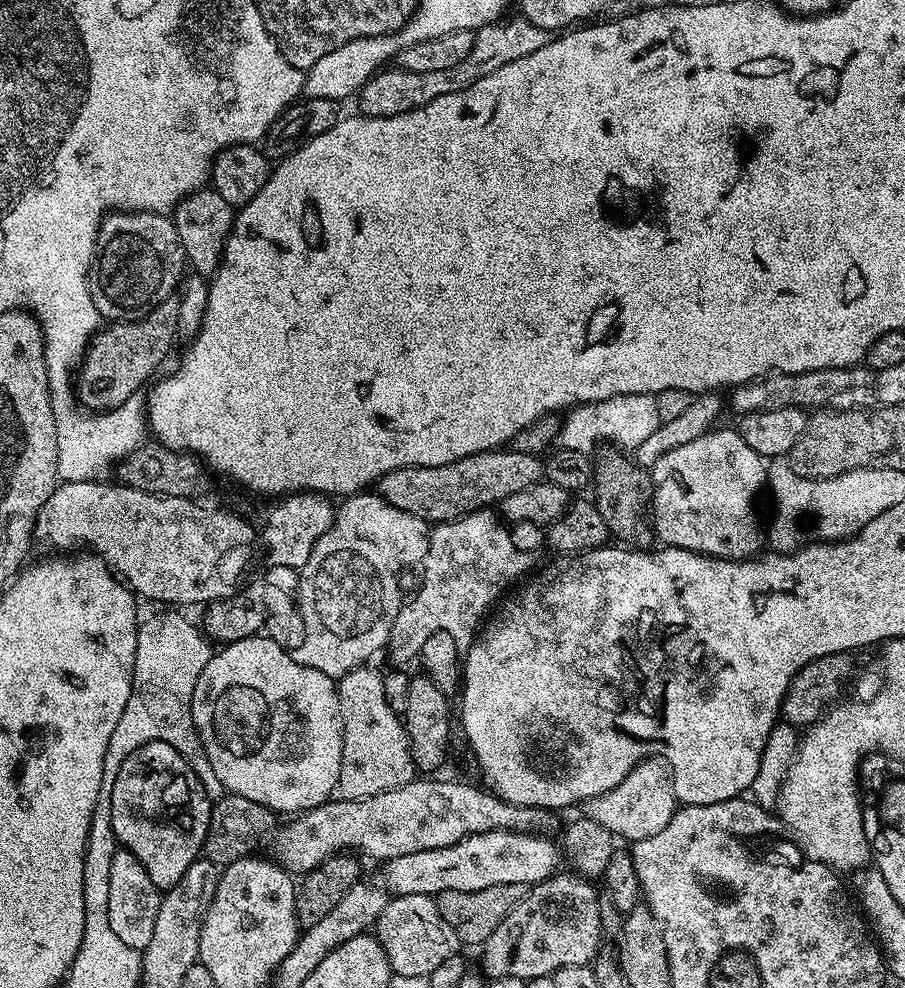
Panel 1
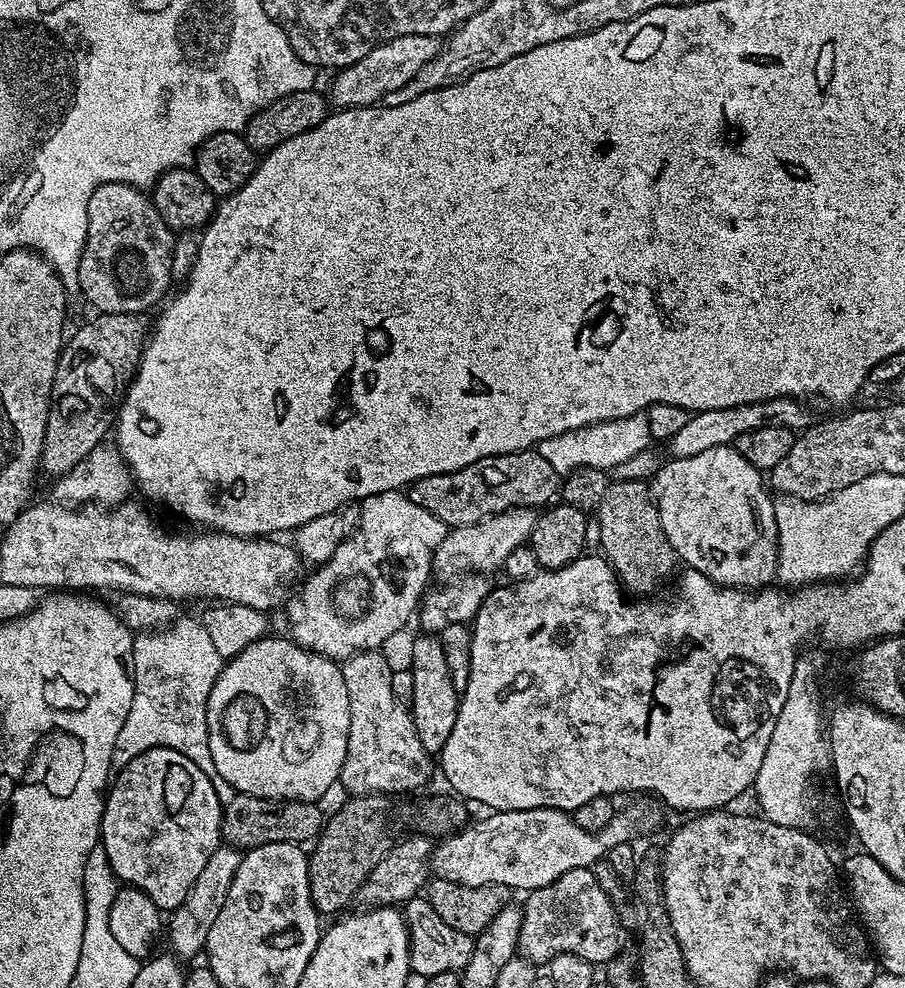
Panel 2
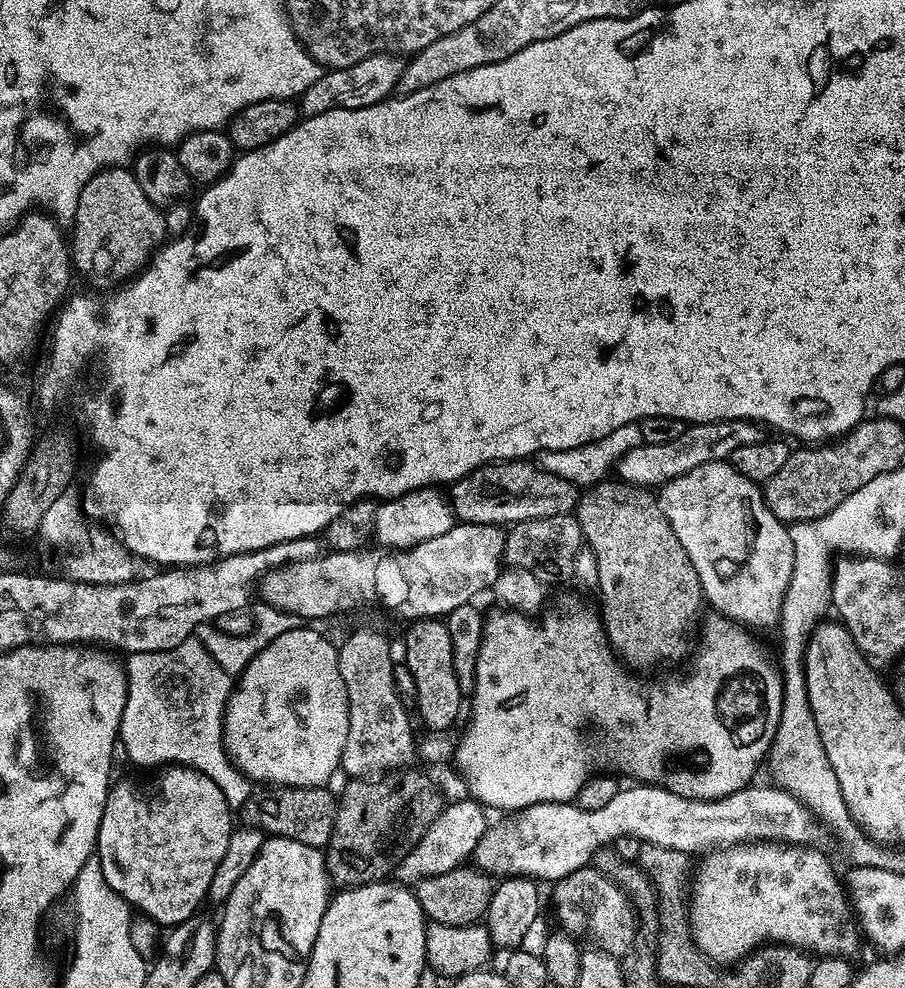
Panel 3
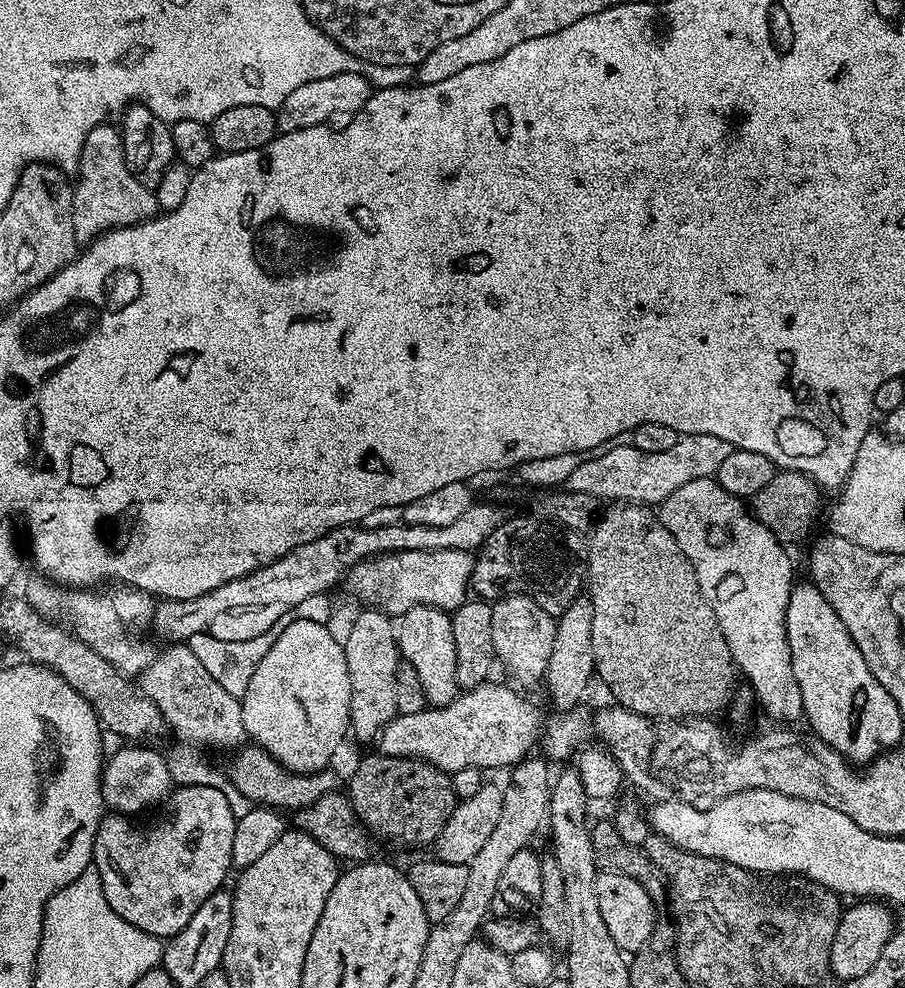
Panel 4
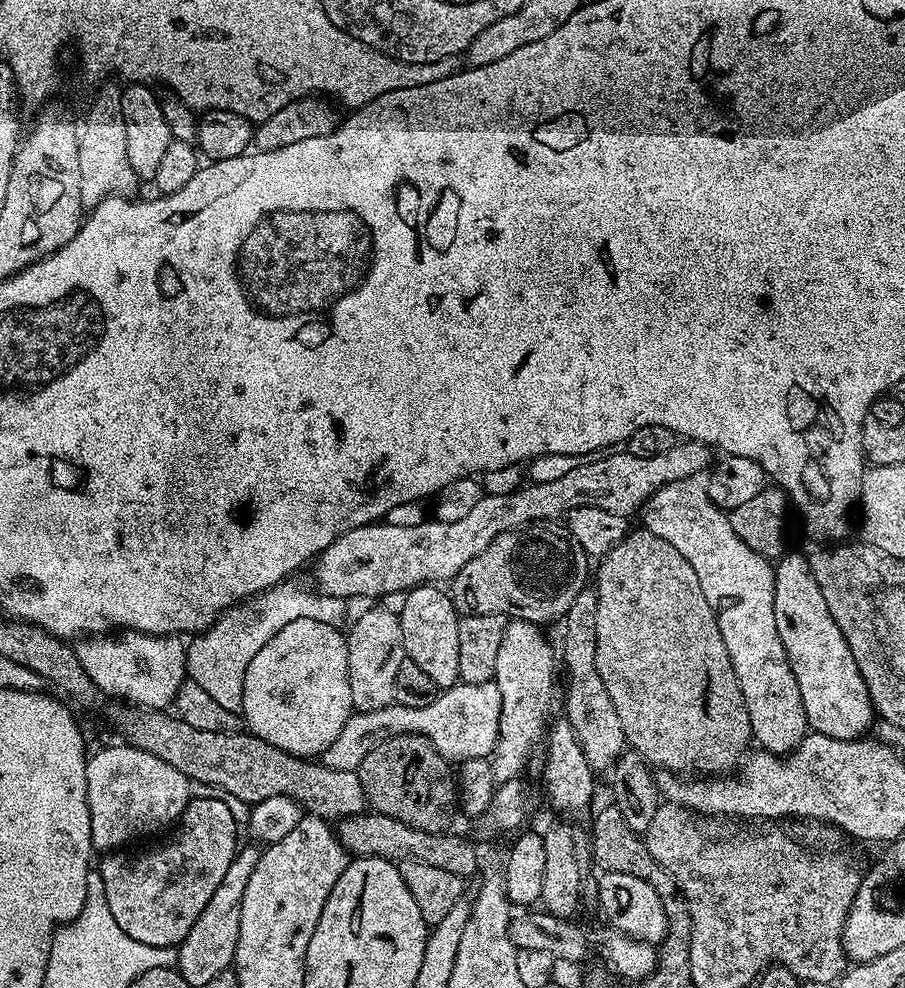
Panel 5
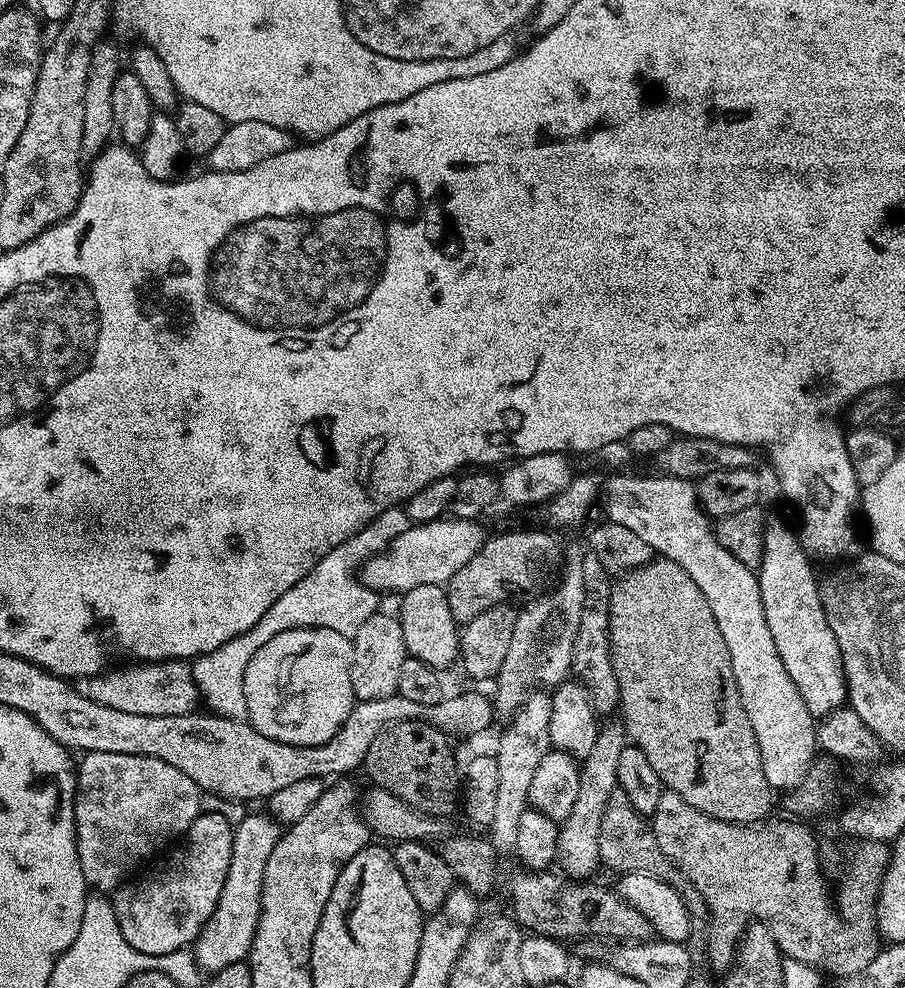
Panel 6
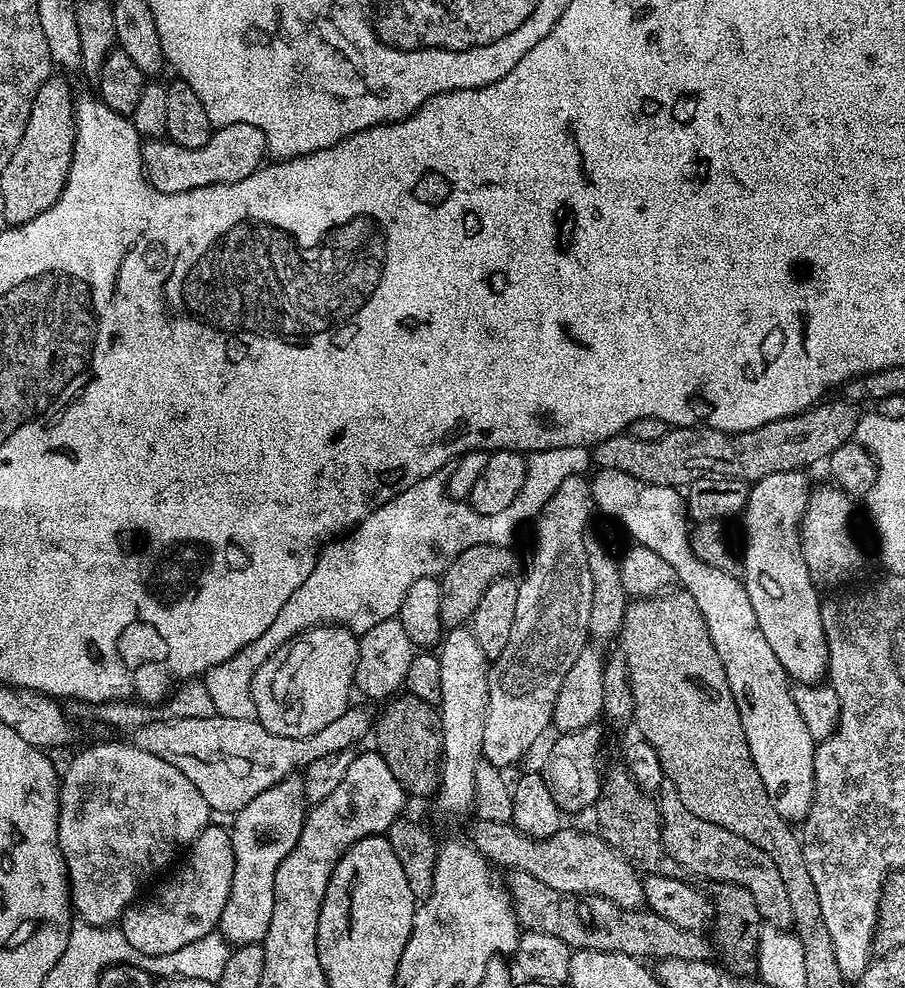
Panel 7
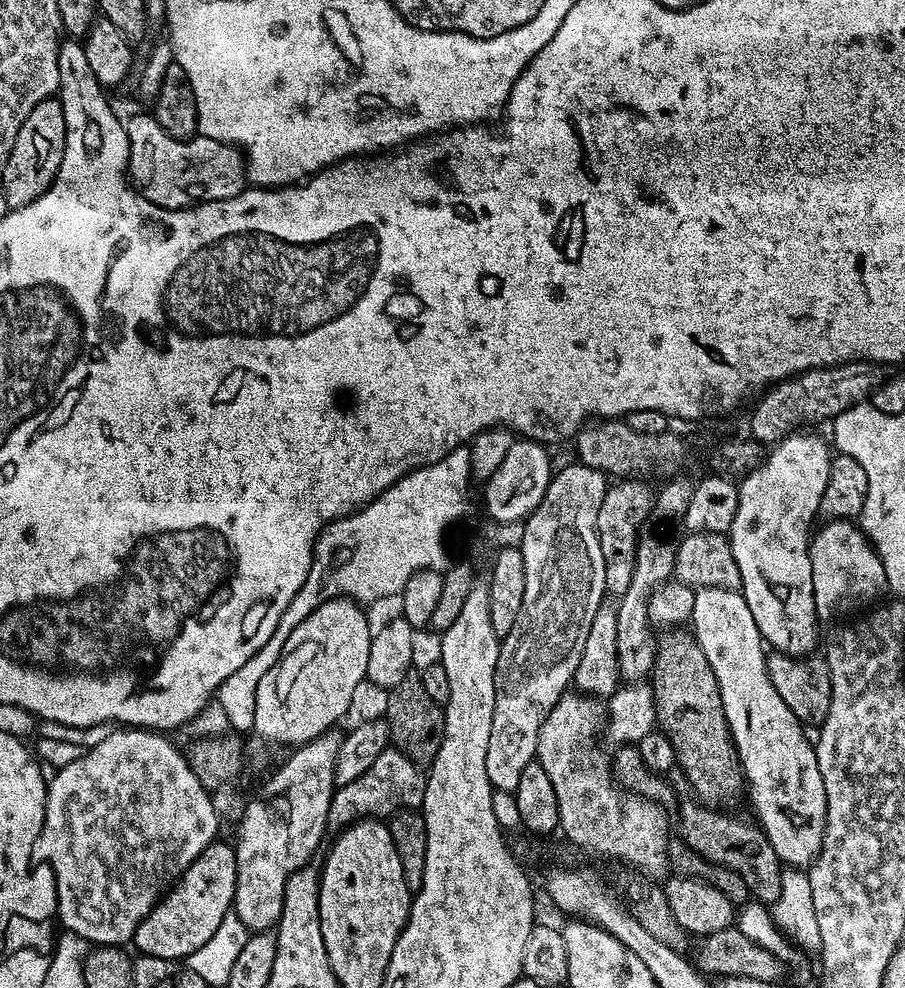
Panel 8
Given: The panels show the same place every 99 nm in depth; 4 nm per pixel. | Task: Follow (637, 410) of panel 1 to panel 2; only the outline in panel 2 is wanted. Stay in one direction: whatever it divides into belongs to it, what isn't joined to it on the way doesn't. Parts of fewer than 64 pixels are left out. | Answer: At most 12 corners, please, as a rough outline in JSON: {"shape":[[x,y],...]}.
{"shape":[[644,412],[546,438],[554,470],[609,470],[653,443]]}

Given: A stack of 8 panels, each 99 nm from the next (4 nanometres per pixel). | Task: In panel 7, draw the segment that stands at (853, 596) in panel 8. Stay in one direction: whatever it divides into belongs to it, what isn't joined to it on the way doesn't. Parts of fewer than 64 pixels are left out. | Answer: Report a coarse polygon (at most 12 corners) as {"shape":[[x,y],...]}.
{"shape":[[813,487],[800,549],[821,589],[860,572],[853,497]]}

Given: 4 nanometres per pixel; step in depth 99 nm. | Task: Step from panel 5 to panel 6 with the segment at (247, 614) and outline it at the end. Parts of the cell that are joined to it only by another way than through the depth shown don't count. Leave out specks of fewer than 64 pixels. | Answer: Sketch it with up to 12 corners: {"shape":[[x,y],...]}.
{"shape":[[378,514],[262,618],[191,663],[201,701],[243,720],[259,647],[295,628],[349,638],[381,607],[358,569],[410,527]]}

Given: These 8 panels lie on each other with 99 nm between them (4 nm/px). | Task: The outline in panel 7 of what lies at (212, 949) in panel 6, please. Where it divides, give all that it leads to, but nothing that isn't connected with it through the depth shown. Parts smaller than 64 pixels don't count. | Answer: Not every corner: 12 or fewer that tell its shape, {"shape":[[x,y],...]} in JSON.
{"shape":[[296,774],[230,824],[234,882],[220,935],[258,944],[274,915],[274,874],[305,815]]}

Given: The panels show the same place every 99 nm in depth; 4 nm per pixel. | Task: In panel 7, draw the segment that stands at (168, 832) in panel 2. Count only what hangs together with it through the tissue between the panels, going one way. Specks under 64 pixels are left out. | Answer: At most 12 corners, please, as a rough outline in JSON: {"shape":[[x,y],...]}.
{"shape":[[209,823],[184,865],[118,921],[142,954],[217,931],[231,831]]}

